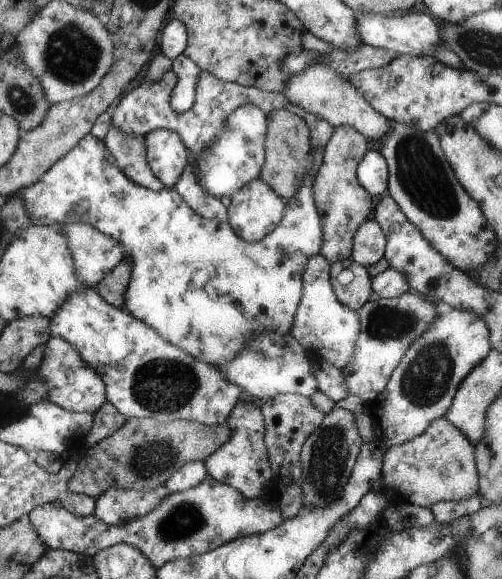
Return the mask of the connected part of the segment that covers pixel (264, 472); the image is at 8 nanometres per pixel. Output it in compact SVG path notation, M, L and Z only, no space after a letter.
M237 402L229 414L229 420L238 428L235 428L233 435L204 461L208 475L214 480L234 487L247 499L264 497L267 489L275 483L274 466L270 463L264 437L265 430L261 427L261 408L253 402Z

